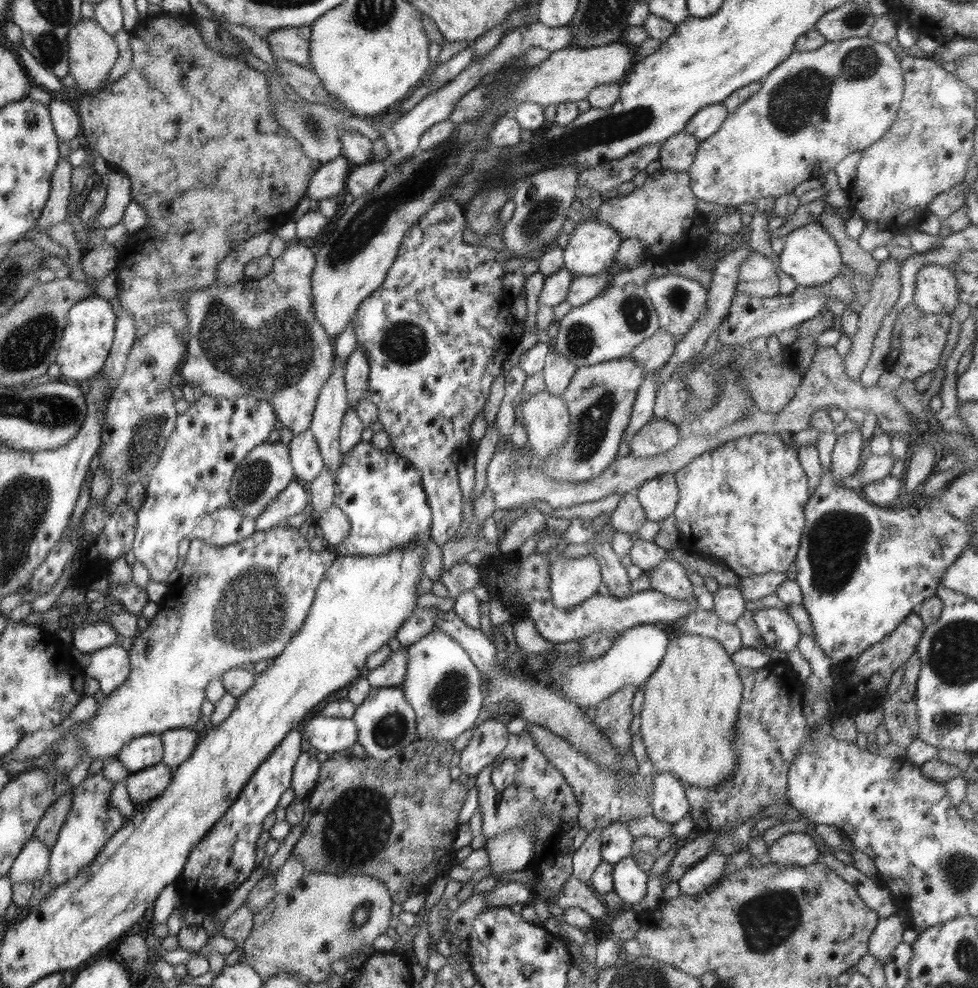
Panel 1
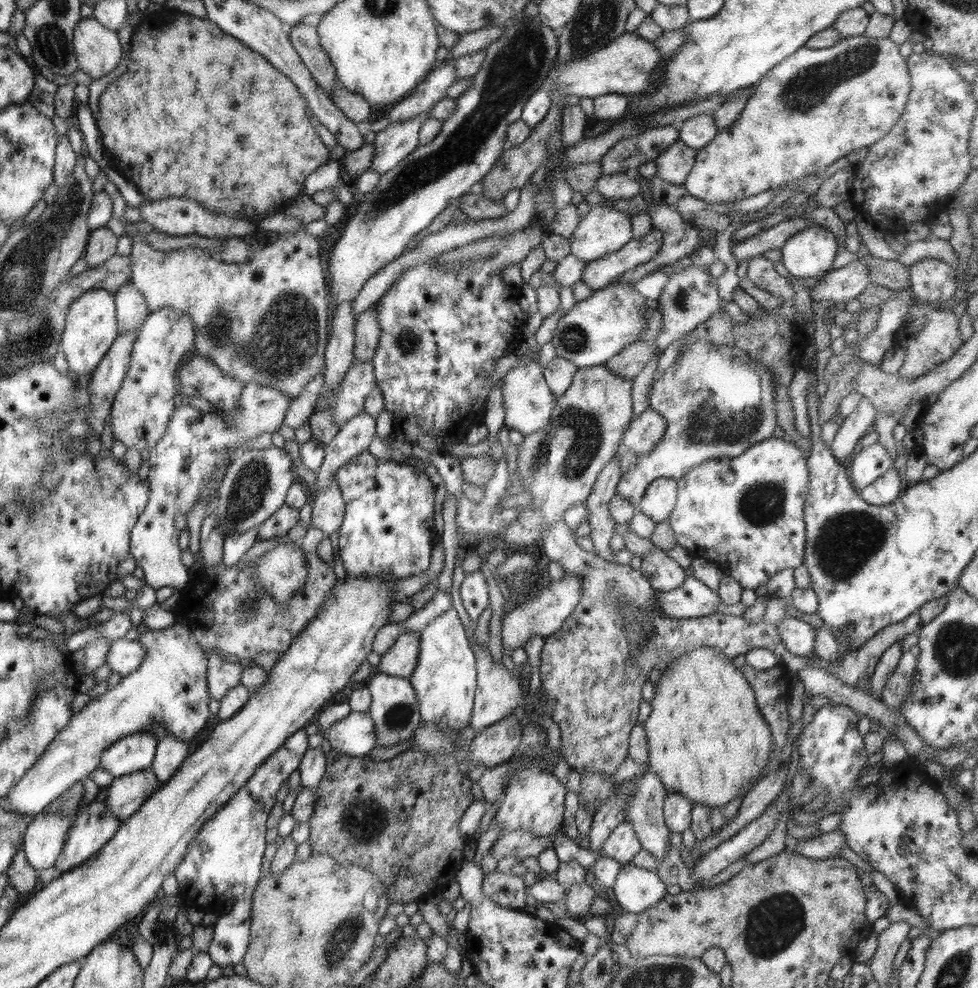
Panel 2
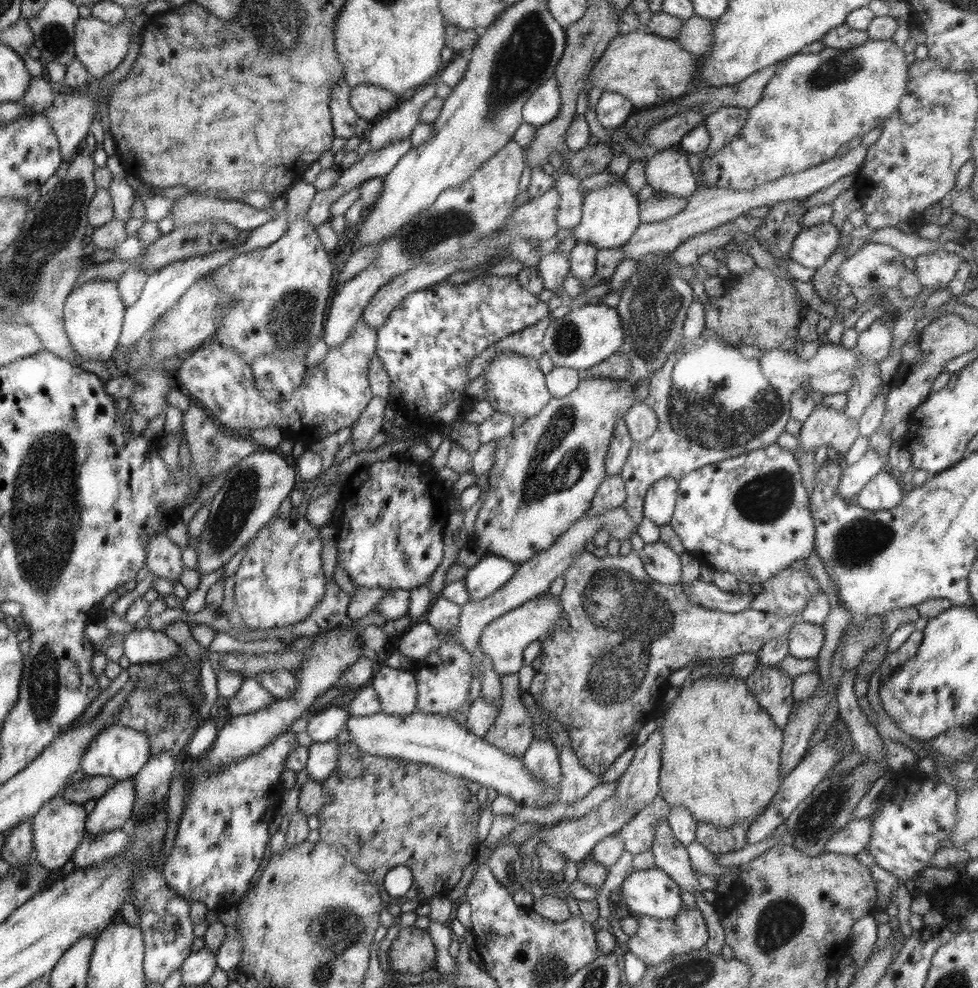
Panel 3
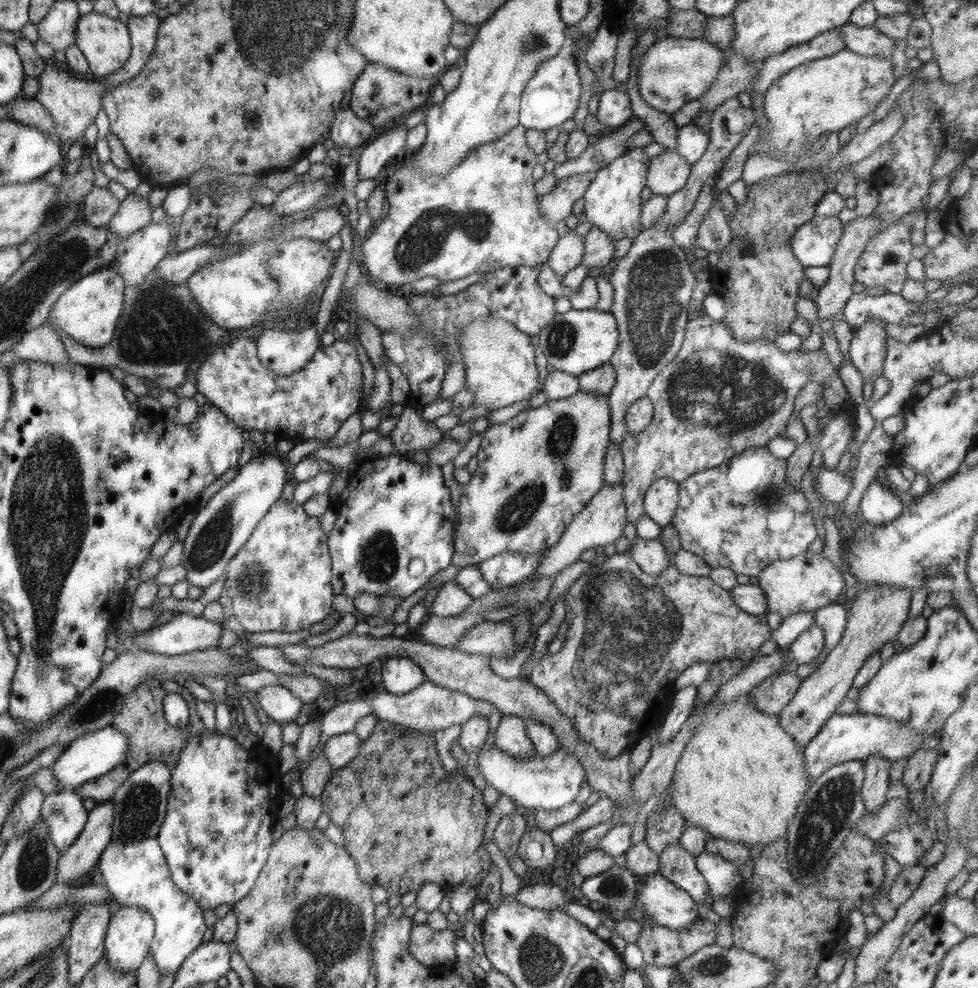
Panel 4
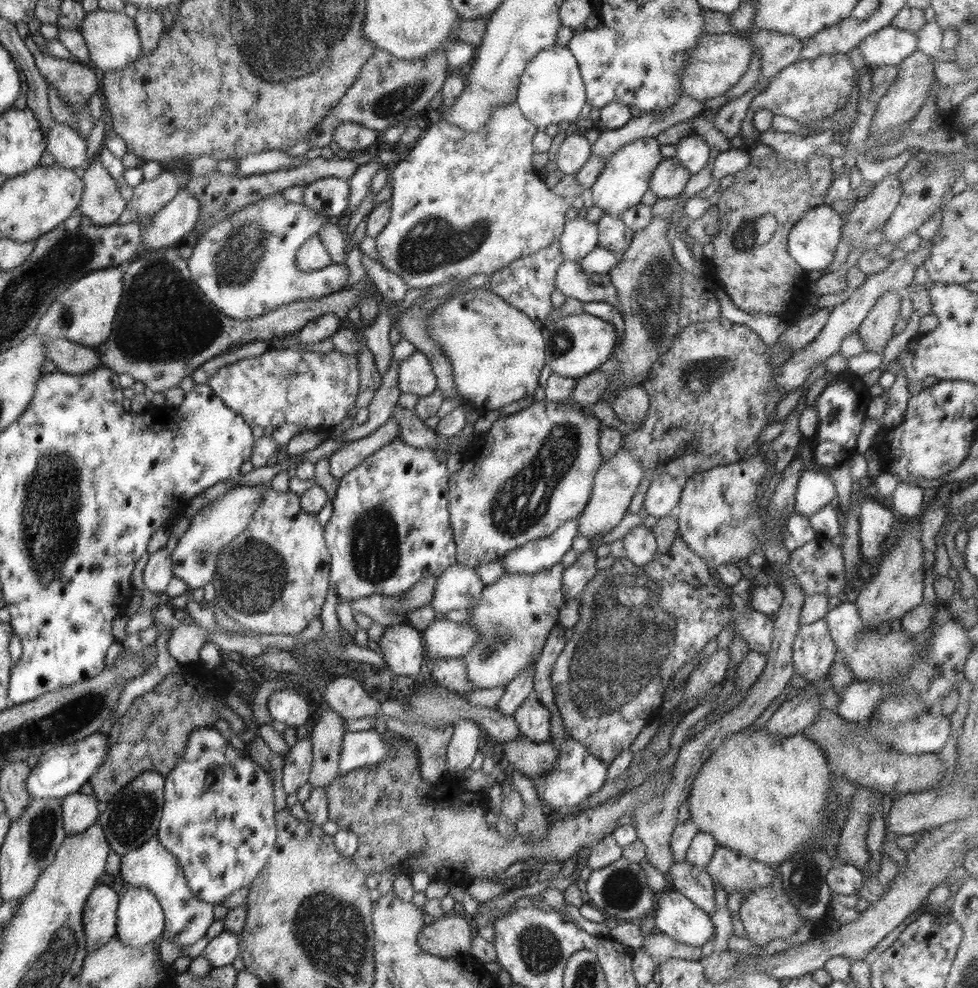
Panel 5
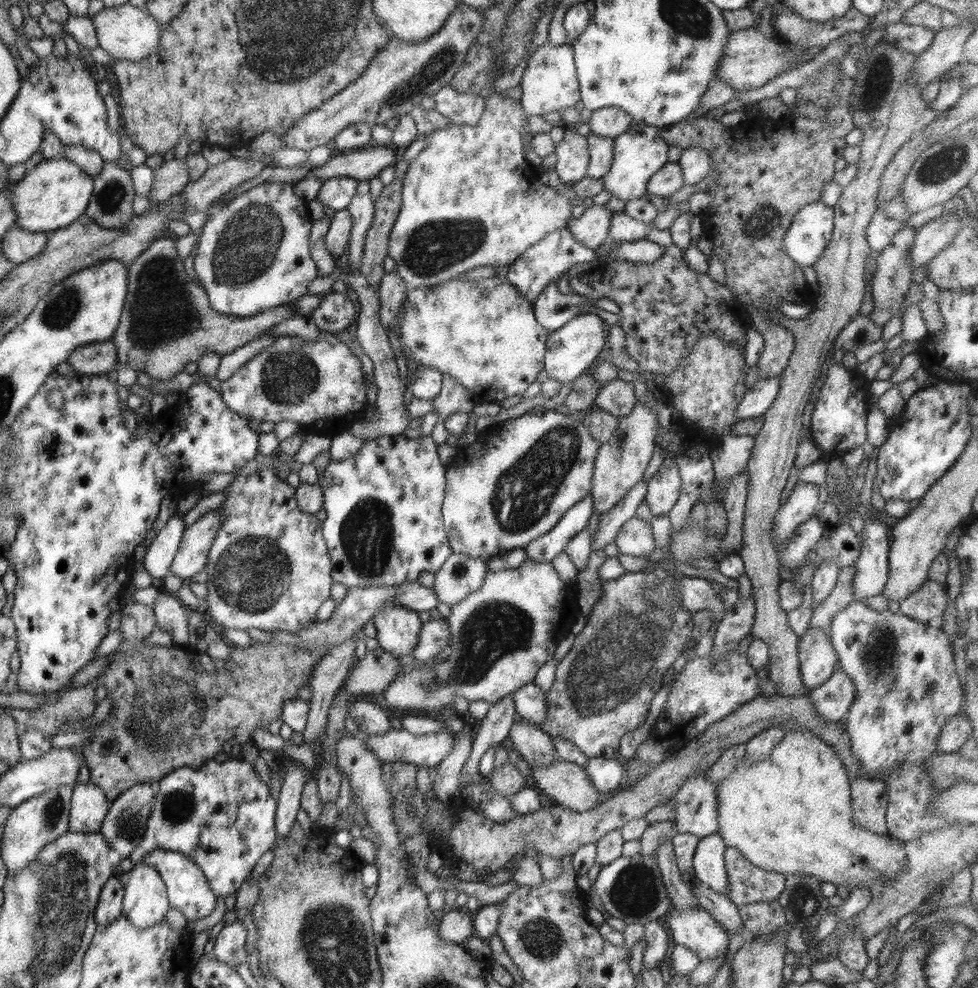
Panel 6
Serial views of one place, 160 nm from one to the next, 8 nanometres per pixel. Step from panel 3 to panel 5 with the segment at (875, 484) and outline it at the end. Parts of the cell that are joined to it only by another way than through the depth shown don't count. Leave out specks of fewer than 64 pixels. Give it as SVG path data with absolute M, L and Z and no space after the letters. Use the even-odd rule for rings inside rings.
M868 497L861 504L858 536L861 542L861 554L871 562L882 556L880 546L896 522L894 511Z

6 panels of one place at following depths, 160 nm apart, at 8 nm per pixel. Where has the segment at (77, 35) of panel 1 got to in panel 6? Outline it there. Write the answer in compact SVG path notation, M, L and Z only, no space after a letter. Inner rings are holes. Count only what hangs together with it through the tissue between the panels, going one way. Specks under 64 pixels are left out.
M127 2L122 6L101 10L91 18L91 21L96 28L97 46L106 50L113 61L130 60L138 62L146 57L155 57L159 49L159 41L162 39L162 26L147 9L141 10Z

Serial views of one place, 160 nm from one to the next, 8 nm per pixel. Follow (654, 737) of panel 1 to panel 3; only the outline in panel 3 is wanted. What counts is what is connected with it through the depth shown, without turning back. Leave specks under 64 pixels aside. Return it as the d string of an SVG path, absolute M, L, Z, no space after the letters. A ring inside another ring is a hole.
M707 675L694 680L693 683L687 681L684 685L679 686L678 696L674 702L668 705L664 714L661 712L657 721L659 723L657 730L662 733L662 743L664 743L664 746L662 746L662 768L658 782L658 796L664 798L664 801L672 807L688 809L696 822L704 821L719 827L733 827L738 821L751 823L764 810L764 807L767 807L767 804L772 802L772 798L780 790L780 786L784 782L784 775L781 773L783 766L782 761L780 761L780 754L782 754L783 748L783 730L772 721L768 712L760 706L757 698L744 680L738 680L734 677Z

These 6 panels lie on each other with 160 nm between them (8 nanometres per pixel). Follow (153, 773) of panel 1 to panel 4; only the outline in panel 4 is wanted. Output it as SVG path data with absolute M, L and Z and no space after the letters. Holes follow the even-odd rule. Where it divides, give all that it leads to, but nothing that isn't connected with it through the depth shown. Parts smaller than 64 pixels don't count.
M113 802L96 804L77 841L59 855L57 883L79 884L94 864L99 866L100 857L114 840L114 822Z

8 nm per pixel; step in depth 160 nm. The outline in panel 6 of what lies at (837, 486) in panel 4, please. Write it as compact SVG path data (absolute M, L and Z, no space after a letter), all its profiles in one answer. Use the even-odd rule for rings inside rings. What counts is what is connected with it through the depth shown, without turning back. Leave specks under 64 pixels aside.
M797 481L790 496L780 505L774 518L774 540L786 541L795 534L797 526L818 515L820 485Z

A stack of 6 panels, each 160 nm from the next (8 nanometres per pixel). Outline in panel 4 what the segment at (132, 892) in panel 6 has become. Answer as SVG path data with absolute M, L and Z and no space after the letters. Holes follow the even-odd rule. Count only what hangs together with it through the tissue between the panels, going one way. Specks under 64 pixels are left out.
M122 905L111 916L103 958L119 972L138 970L150 951L155 936L155 919L143 908Z

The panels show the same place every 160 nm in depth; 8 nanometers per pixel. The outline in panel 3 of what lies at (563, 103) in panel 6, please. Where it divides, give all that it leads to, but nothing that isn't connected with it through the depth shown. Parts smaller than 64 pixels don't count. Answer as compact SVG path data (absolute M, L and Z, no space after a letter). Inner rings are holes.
M552 77L544 81L524 103L523 122L536 127L547 125L557 117L560 103L559 86L557 80Z

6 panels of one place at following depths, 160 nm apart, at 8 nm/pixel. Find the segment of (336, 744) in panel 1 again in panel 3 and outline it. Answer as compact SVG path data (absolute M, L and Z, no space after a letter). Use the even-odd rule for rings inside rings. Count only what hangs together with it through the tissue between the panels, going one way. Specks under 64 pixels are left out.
M415 711L404 717L383 713L372 714L368 717L350 716L346 728L350 733L350 743L358 747L360 753L431 765L460 779L468 779L474 783L480 783L484 787L494 788L498 795L506 795L521 806L548 806L559 800L556 787L544 785L534 775L530 775L528 769L524 767L522 759L512 757L488 744L484 738L471 734L451 716L425 714L421 711Z

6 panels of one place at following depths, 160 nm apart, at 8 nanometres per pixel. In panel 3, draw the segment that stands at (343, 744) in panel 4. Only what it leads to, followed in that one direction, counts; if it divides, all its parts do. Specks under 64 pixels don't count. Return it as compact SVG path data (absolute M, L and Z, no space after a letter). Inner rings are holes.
M336 739L324 742L315 742L308 747L308 762L306 772L309 779L324 781L336 770L338 764L338 746Z

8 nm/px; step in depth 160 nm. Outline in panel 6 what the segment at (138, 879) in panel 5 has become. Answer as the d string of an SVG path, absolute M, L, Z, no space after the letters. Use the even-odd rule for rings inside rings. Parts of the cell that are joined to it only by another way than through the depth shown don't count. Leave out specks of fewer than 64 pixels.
M164 849L154 850L154 852L144 856L141 862L156 866L159 875L163 877L164 884L167 885L168 892L171 893L172 908L180 910L187 918L188 923L212 914L218 896L211 888L206 873L200 869L200 866L196 865L196 862L192 861L192 858L188 858L182 853L170 852Z

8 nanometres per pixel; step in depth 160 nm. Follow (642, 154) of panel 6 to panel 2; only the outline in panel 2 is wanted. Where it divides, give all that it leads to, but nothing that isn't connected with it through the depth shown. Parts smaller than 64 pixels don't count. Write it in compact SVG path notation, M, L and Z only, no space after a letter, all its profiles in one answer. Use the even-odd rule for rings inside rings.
M607 200L602 205L591 206L588 214L580 219L576 231L569 239L571 254L588 264L622 249L633 236L630 214L614 209L612 201Z

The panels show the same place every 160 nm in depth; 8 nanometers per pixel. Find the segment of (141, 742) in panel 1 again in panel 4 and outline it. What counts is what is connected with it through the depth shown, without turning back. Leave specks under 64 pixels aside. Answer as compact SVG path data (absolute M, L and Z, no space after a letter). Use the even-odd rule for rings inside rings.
M112 726L79 736L79 738L68 744L67 748L56 759L54 766L52 766L52 776L54 776L56 786L58 786L56 792L76 792L84 784L99 779L100 776L107 775L108 772L119 767L121 763L126 762L129 751L130 741L128 735Z

